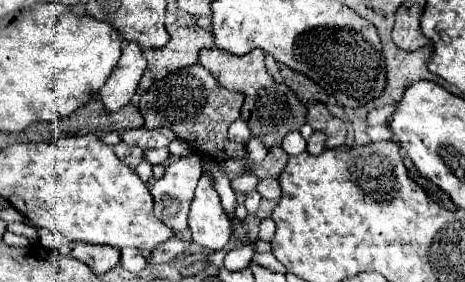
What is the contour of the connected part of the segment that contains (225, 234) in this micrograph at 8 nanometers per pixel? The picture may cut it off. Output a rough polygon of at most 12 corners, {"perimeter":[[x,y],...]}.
{"perimeter":[[203,169],[189,211],[195,243],[217,251],[231,239],[219,193]]}

